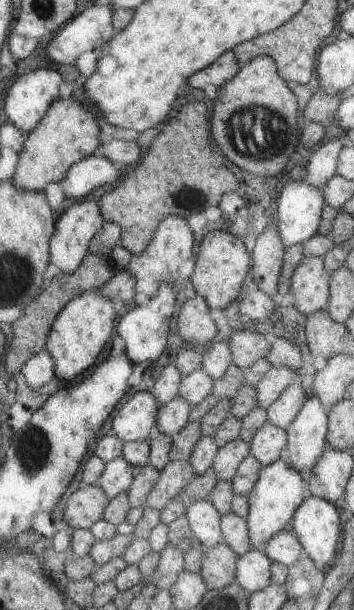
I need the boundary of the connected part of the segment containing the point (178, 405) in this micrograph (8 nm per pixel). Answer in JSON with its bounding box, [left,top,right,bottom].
[154,396,191,435]

